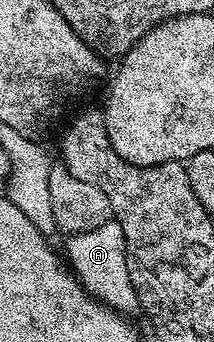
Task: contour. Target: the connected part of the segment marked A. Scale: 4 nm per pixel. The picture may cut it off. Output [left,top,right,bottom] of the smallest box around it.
[63,219,138,314]

